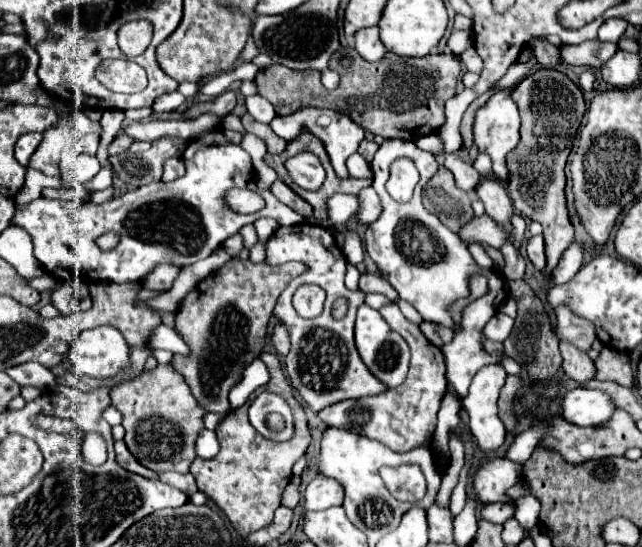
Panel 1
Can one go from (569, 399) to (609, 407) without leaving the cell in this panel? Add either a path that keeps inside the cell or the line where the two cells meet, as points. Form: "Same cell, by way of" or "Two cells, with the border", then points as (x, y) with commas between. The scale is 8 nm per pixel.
Same cell, by way of (570, 401)

